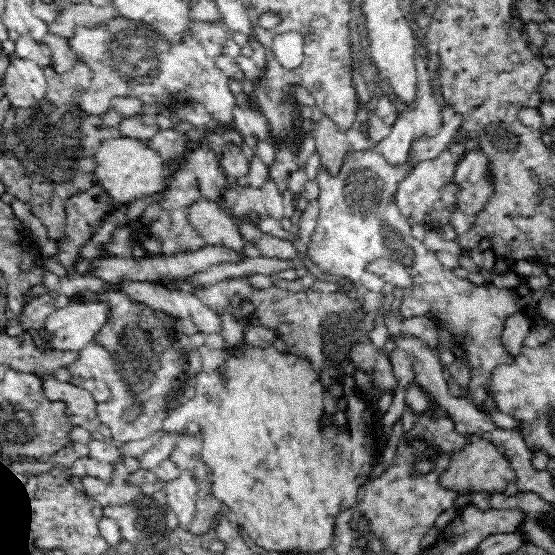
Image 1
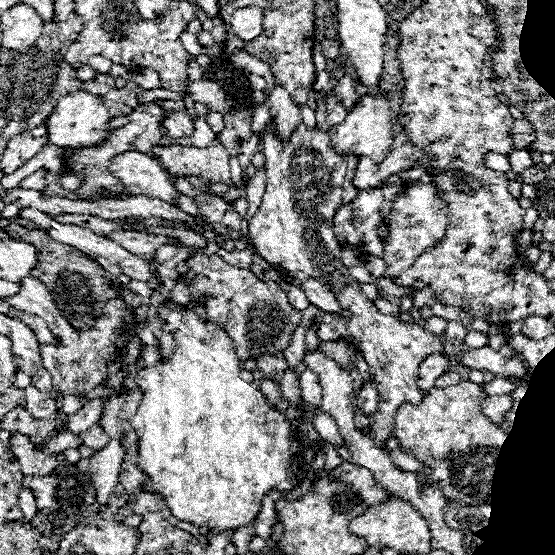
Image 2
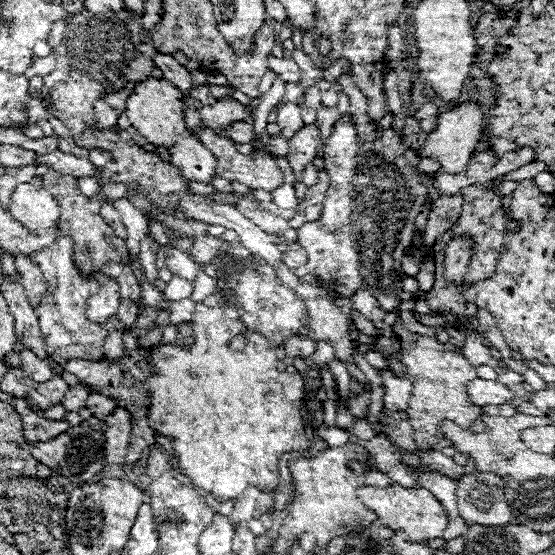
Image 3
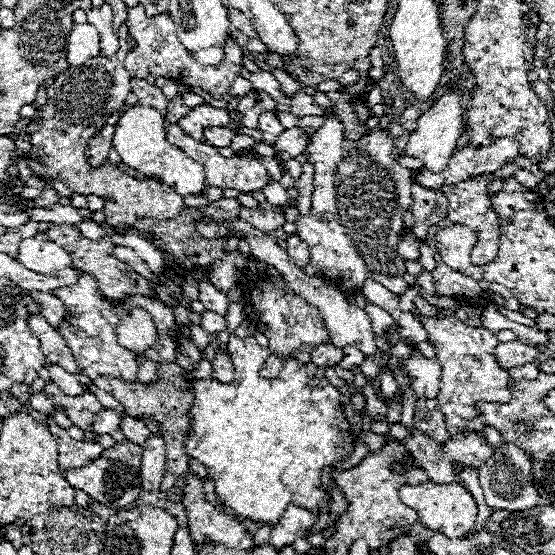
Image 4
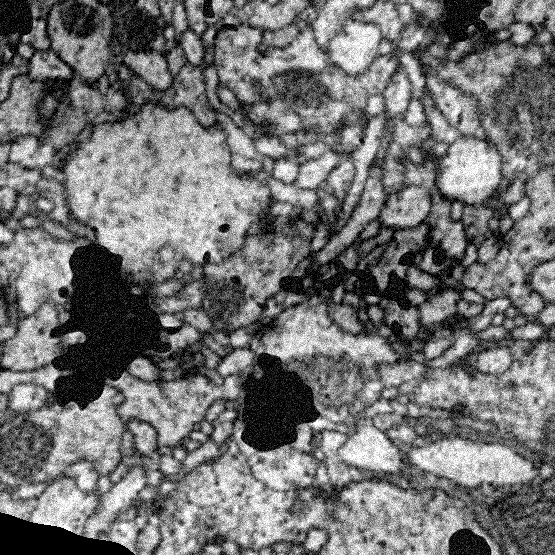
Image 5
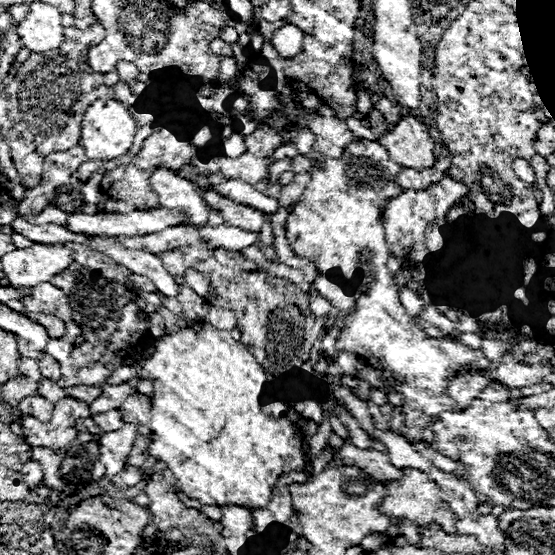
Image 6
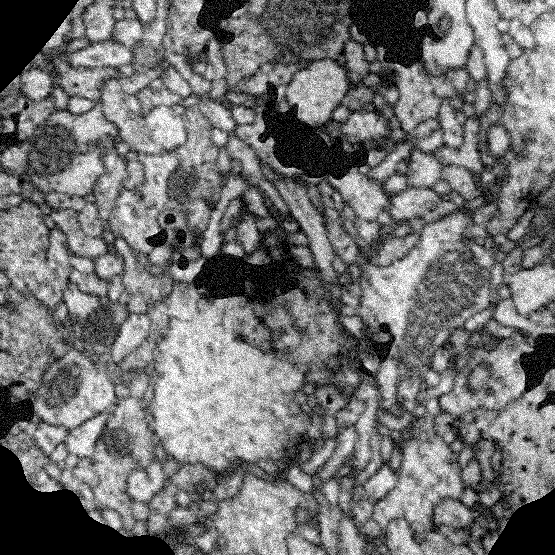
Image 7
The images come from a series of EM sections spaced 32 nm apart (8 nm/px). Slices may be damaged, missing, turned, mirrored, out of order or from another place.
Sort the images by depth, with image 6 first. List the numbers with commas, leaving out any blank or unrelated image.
6, 1, 2, 5, 7, 3, 4

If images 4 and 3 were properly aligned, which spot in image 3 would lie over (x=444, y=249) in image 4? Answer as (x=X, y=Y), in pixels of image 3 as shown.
(x=446, y=261)

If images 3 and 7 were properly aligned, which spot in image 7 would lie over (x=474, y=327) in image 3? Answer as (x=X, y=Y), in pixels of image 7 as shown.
(x=485, y=453)

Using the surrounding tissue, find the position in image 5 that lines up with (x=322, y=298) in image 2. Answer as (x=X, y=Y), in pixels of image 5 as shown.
(x=234, y=363)

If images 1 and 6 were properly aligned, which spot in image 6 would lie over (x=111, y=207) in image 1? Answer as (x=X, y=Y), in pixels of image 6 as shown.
(x=84, y=165)

